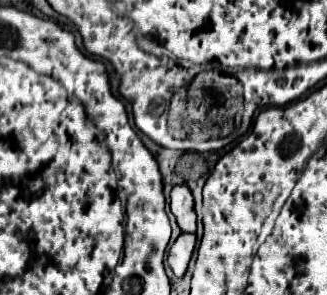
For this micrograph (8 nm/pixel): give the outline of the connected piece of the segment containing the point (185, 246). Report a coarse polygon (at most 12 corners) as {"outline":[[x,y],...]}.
{"outline":[[181,233],[167,253],[175,277],[185,275],[195,235]]}

